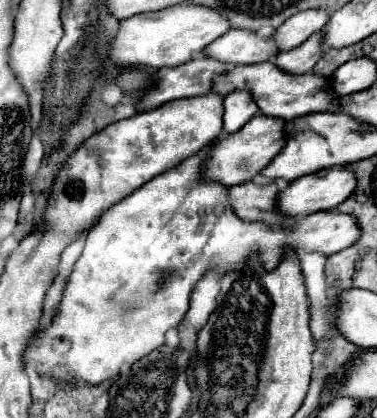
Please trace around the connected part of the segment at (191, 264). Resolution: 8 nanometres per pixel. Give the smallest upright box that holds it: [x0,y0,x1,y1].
[24,147,360,385]

